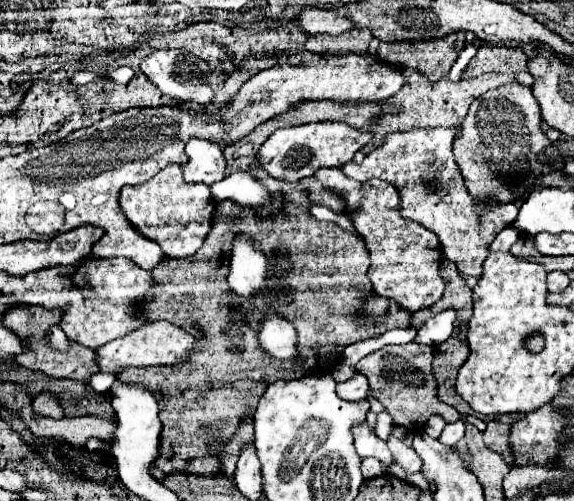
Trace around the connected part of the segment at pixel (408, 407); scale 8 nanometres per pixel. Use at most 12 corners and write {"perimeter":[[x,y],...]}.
{"perimeter":[[393,344],[355,370],[367,376],[393,424],[419,434],[439,402],[433,348]]}

